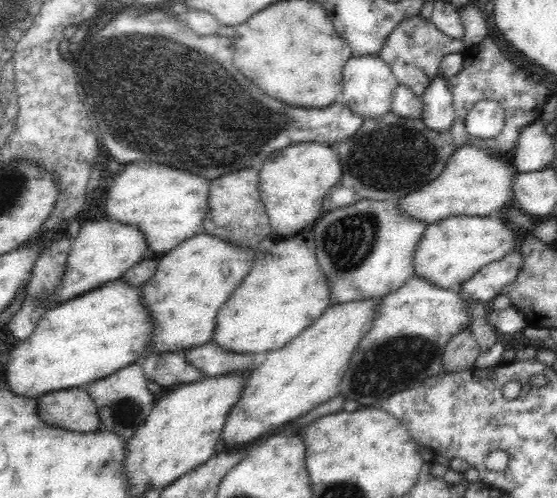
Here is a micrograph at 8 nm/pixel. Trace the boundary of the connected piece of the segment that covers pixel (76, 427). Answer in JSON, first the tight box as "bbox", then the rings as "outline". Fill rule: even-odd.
{"bbox":[36,387,101,433],"outline":[[[83,387],[41,395],[36,408],[41,420],[51,426],[81,433],[101,428],[96,404]]]}

